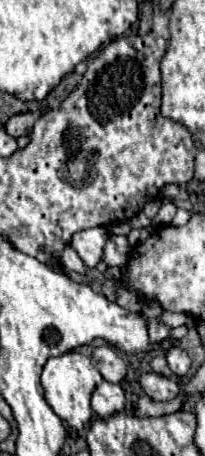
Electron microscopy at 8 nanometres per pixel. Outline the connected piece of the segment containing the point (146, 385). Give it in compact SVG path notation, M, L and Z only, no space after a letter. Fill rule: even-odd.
M149 372L149 374L143 374L141 380L139 380L143 392L153 398L153 400L173 400L179 396L181 388L179 388L179 380L171 380L167 376L161 376L161 374L155 374L155 372Z

